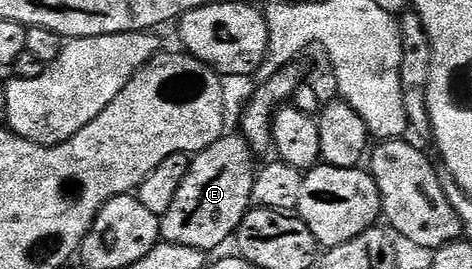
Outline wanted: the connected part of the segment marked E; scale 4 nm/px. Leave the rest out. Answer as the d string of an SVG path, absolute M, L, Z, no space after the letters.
M227 132L218 138L209 148L190 159L185 180L181 180L181 188L177 188L177 196L173 196L173 204L169 204L169 212L165 212L159 220L159 233L162 241L173 244L185 244L189 248L197 248L204 252L212 252L218 246L232 241L235 229L241 224L248 210L252 209L251 193L255 183L256 171L251 170L253 155L249 144L238 133Z

